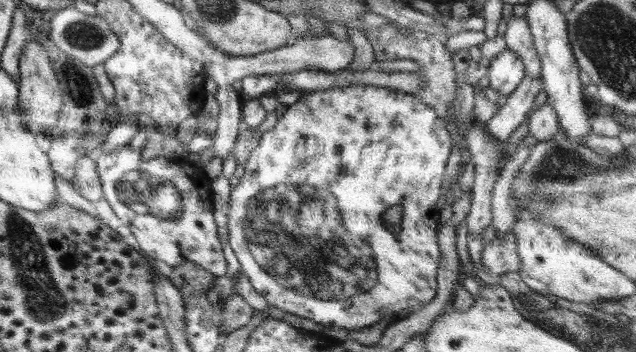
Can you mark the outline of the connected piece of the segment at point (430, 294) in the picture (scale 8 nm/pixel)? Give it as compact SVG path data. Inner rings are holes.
M370 85L334 87L302 93L301 99L287 106L286 112L280 115L276 126L262 133L258 146L252 150L244 164L244 174L239 178L238 185L230 193L230 200L228 201L228 243L241 264L241 270L249 278L250 284L256 289L256 292L261 294L269 305L298 317L307 318L314 321L314 323L330 326L327 330L332 333L340 329L348 332L361 331L380 321L390 321L390 319L398 318L400 312L405 312L405 310L418 311L419 308L432 302L437 293L437 270L442 253L435 237L435 231L441 220L436 201L441 196L440 188L442 188L444 172L451 155L452 146L450 133L444 128L444 120L440 120L434 108L424 103L416 95L388 87ZM397 204L402 204L403 214L402 223L400 224L401 229L398 234L390 232L382 219L384 212ZM338 208L340 208L344 218L340 216ZM342 224L346 224L348 232L354 232L352 238L348 236L348 232L344 230ZM284 268L288 268L286 276L290 278L290 282L278 282L276 284L274 278L280 278ZM376 278L378 278L378 282L374 285L374 288L370 289L370 292L363 292L360 296L354 296L352 300L345 300L340 304L336 292L360 293L360 282L376 282ZM289 288L298 290L300 294L295 295L290 292Z

